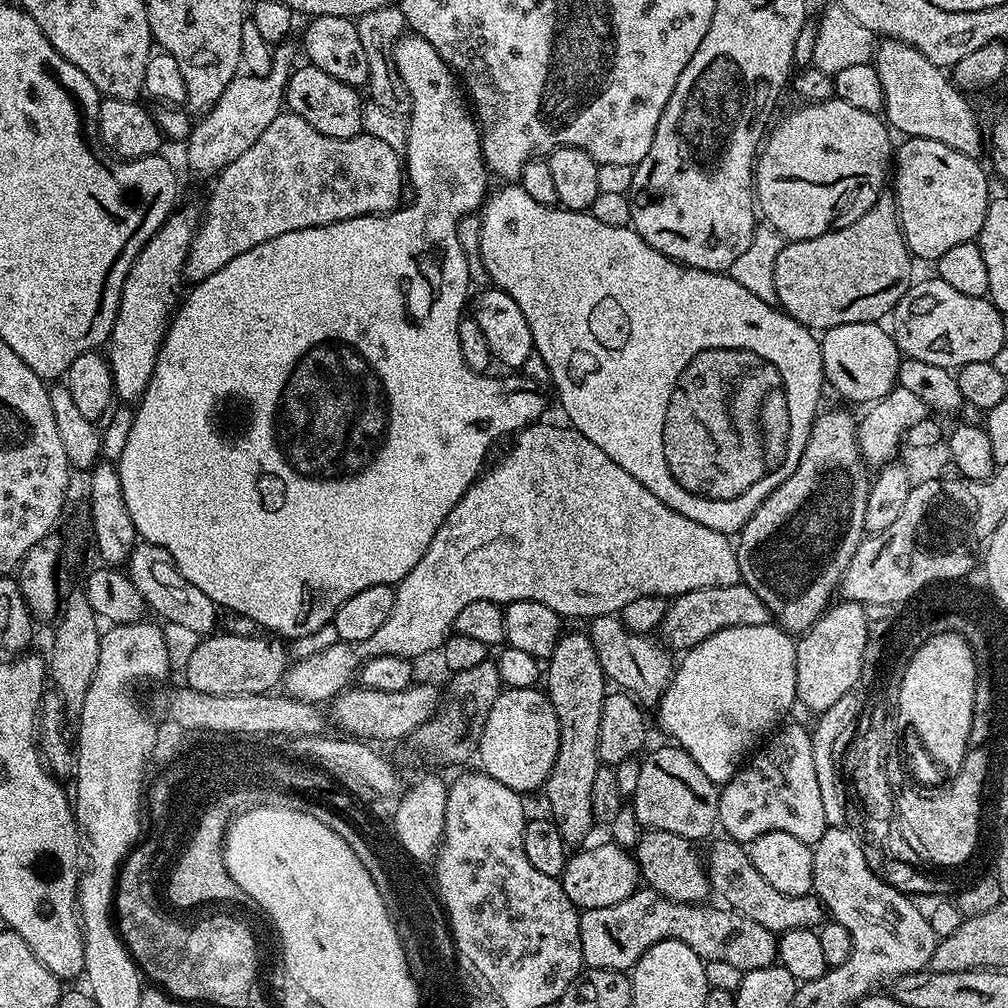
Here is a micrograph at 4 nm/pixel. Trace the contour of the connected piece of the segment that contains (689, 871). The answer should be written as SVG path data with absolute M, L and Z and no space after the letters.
M670 830L641 831L634 849L636 864L640 867L640 879L647 887L658 894L683 904L699 904L710 896L710 885L705 861L695 852L693 841L682 838L678 834L670 834Z

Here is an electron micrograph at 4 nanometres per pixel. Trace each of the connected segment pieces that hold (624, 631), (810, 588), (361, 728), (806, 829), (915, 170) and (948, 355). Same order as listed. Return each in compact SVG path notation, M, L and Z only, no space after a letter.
M616 614L591 617L589 624L592 625L587 625L586 631L588 637L592 639L592 645L598 654L605 677L611 683L613 680L617 689L634 696L639 705L659 705L660 695L668 689L674 671L674 660L668 657L669 649L653 639L651 635L629 632L628 627Z
M840 408L821 411L812 423L806 450L802 450L802 458L794 474L790 474L790 478L786 478L786 482L771 492L758 510L754 510L738 533L740 541L737 539L734 544L741 581L750 586L750 590L754 590L762 602L766 602L775 623L789 634L807 632L814 621L828 611L834 600L832 592L834 596L846 566L850 566L850 558L854 558L854 550L858 550L866 536L864 519L870 468L865 464L858 446L857 423L855 415L852 417Z
M413 682L406 690L398 690L391 692L390 690L370 690L363 686L349 686L331 701L332 716L330 712L330 720L337 724L344 732L349 732L352 736L361 736L361 741L372 742L368 740L400 740L411 737L411 734L418 726L422 726L422 722L426 722L434 715L437 708L442 703L442 692L438 687L432 684L420 684Z
M787 724L777 727L771 733L767 743L757 747L749 755L746 763L731 776L728 783L719 789L719 827L725 828L728 831L725 833L731 839L745 846L751 845L753 840L767 832L794 834L794 838L815 846L822 838L824 831L830 827L826 822L826 814L822 810L822 793L818 790L818 774L814 774L811 731L807 727L804 729L800 724Z
M913 136L905 139L903 143L904 145L901 148L899 145L894 152L894 176L896 172L894 199L900 229L908 251L917 261L935 262L953 246L975 241L979 237L990 199L988 176L977 157L967 156L958 150L950 150L950 146L942 146L942 142Z
M938 278L931 279L917 279L895 306L891 327L894 329L897 348L907 359L931 362L934 366L942 366L949 370L958 370L970 362L995 361L996 355L1004 348L1005 317L992 305L991 299L961 294L947 282L942 282Z

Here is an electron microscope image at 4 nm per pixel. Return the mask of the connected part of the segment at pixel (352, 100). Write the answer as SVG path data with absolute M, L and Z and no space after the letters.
M305 63L303 67L297 67L288 78L288 87L284 90L287 111L298 114L298 118L306 118L314 130L330 138L361 135L364 112L361 93L346 82L338 82L338 78L330 78L326 70L318 70L313 64Z

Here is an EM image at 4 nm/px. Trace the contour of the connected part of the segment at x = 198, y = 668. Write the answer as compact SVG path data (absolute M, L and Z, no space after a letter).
M208 634L203 637L194 650L190 662L182 669L187 687L193 688L202 694L258 694L259 696L271 693L272 688L281 683L284 673L290 667L290 659L284 653L279 639L269 638L267 635L237 636L227 634Z

